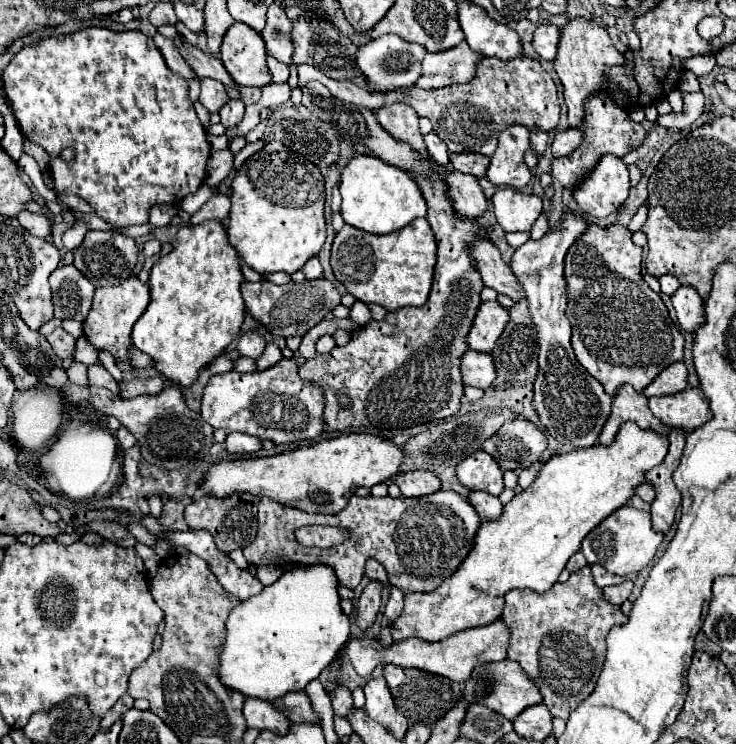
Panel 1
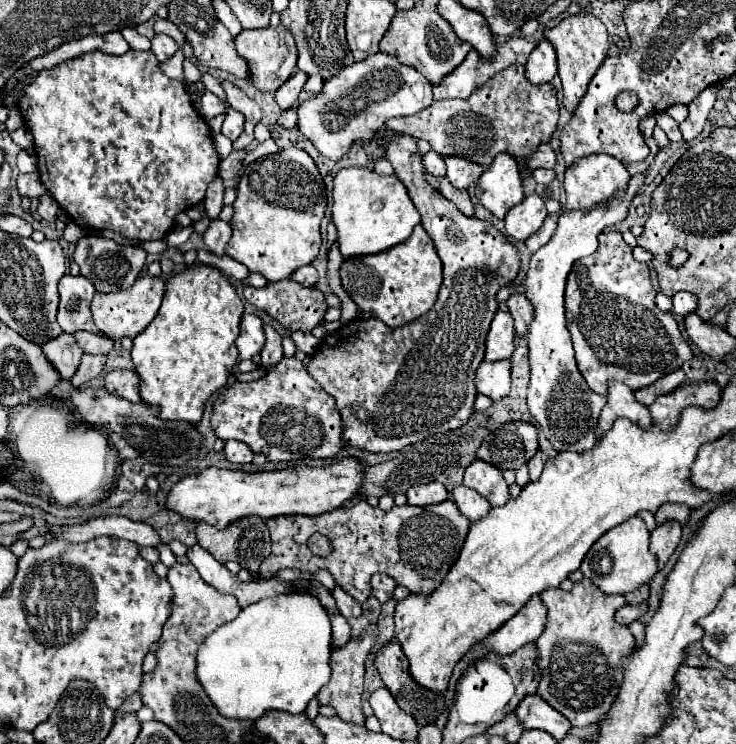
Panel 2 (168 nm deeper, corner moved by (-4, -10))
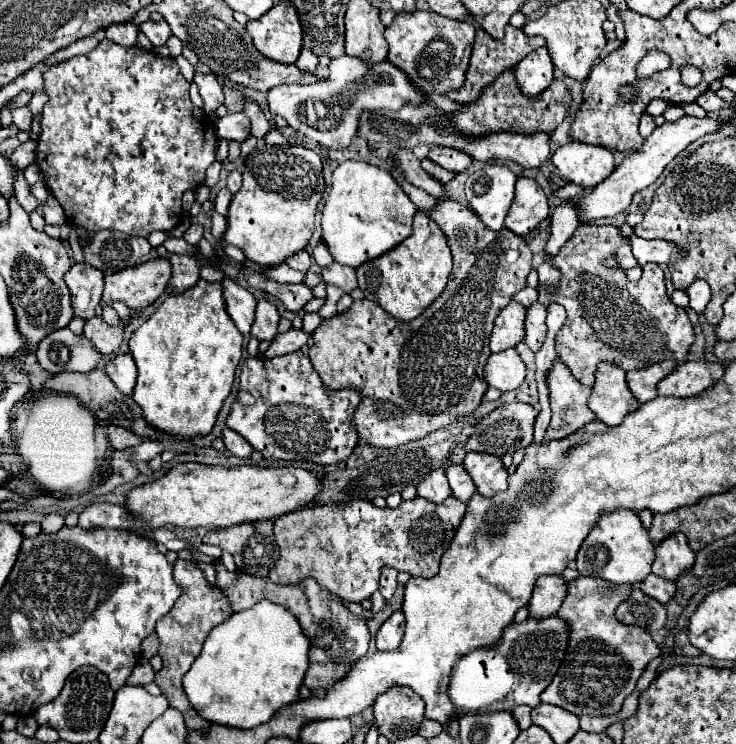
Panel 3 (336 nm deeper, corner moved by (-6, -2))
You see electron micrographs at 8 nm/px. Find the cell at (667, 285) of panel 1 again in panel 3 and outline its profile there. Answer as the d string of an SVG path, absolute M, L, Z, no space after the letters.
M699 279L697 283L691 283L687 287L687 295L689 295L689 307L701 315L711 299L711 289L703 279Z

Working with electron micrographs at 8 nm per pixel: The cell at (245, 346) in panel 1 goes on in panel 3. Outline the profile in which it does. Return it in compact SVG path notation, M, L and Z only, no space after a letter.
M223 279L223 297L225 297L225 303L227 303L227 313L235 321L237 329L243 335L249 335L251 325L253 325L257 299L247 289L239 287L231 279Z

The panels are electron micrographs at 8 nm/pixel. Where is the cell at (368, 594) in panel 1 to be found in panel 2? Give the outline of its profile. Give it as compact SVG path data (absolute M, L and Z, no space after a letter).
M371 623L369 629L365 629L365 633L361 635L359 641L349 641L345 647L333 649L331 651L331 679L329 683L317 693L317 701L321 705L331 705L337 711L337 717L341 717L343 721L349 723L361 723L365 725L365 717L361 713L361 691L363 691L363 673L365 673L365 659L375 643L375 635L377 635L377 625Z

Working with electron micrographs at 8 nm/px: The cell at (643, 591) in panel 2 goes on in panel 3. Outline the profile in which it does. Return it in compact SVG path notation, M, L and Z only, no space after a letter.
M653 573L647 575L647 579L639 587L641 587L641 591L645 591L645 595L657 599L659 603L667 603L675 593L675 583L669 583L667 579L661 579Z

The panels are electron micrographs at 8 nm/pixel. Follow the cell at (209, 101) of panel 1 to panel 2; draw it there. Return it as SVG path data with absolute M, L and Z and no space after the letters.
M205 91L203 97L201 97L201 109L199 109L199 111L201 111L201 115L203 115L205 119L213 119L215 115L225 113L225 103L223 103L217 95Z

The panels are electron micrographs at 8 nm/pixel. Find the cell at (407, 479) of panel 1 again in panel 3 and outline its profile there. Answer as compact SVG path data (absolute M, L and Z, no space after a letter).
M441 469L429 473L429 477L425 477L417 485L417 497L423 497L433 503L443 503L443 499L449 495L451 495L451 487L447 483L447 475Z

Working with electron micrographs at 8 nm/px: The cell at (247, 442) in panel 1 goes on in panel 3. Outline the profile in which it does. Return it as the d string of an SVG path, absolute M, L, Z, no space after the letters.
M231 429L223 431L223 441L225 441L227 451L235 457L251 457L251 453L253 453L253 447L239 433L235 433Z

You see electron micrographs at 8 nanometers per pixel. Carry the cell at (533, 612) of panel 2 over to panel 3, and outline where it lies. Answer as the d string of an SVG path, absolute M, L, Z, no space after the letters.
M543 575L537 579L529 599L529 617L545 619L559 611L565 597L565 581L561 575Z

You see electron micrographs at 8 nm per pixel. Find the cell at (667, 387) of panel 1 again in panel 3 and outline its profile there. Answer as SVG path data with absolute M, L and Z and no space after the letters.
M663 361L663 363L651 365L647 369L629 371L627 373L627 385L639 403L651 401L657 397L657 383L663 377L667 377L669 373L673 373L675 367L677 367L677 361Z

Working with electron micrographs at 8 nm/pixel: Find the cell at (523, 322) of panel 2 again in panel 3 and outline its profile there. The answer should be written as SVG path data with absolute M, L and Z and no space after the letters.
M539 301L531 303L527 307L527 317L525 317L525 343L529 345L531 351L537 351L547 335L547 327L545 327L545 315L547 315L547 307Z

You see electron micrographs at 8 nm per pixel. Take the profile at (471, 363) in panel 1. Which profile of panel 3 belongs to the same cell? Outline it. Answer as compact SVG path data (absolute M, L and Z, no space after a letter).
M515 349L493 353L485 365L485 381L499 391L513 391L525 379L525 363Z

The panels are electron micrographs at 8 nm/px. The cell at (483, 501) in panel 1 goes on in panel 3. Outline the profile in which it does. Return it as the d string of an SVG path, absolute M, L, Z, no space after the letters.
M453 465L445 473L447 473L447 479L449 479L449 485L451 485L451 491L453 491L455 499L467 503L477 493L477 487L475 487L473 479L463 469L463 465Z

